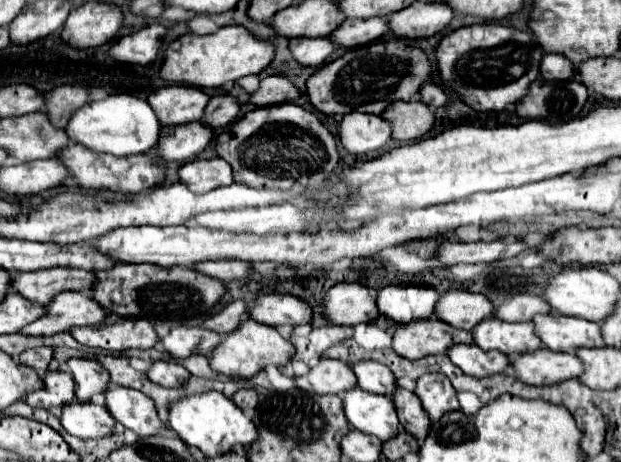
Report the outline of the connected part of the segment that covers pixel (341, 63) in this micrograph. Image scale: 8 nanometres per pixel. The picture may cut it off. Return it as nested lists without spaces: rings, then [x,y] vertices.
[[[380,40],[346,50],[344,56],[324,64],[308,80],[308,98],[316,110],[326,116],[342,116],[362,110],[366,114],[382,114],[396,100],[420,100],[420,88],[432,78],[432,62],[420,48],[412,48],[404,40]]]

